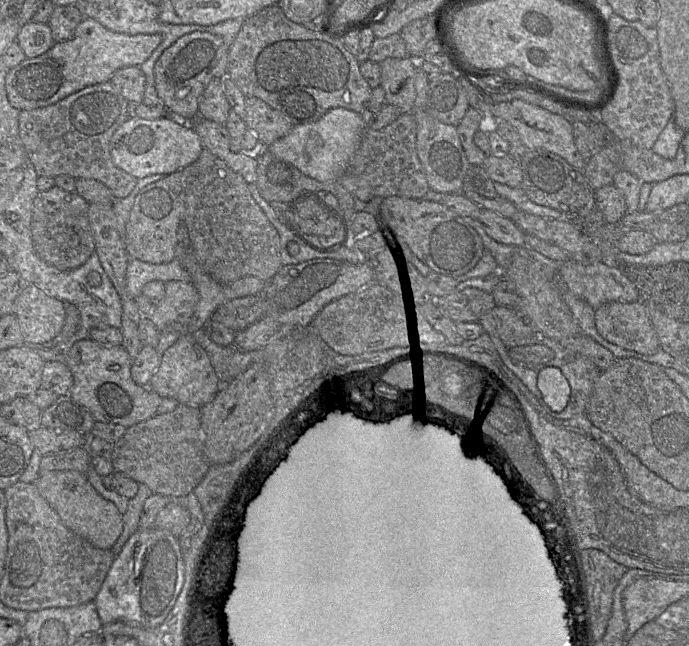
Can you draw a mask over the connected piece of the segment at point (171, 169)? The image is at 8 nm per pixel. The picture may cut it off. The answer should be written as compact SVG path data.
M172 116L157 119L129 117L110 140L110 154L115 166L138 179L153 174L169 175L185 168L198 159L203 149L193 127Z

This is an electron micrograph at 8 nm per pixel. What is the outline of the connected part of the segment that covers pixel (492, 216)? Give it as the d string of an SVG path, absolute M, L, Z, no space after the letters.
M485 208L480 209L476 217L470 218L479 221L486 233L495 241L508 245L525 246L525 233L510 218Z

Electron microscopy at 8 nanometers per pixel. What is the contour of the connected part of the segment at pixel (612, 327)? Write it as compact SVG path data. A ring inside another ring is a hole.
M611 301L594 309L597 332L608 342L640 354L653 354L659 339L640 301Z

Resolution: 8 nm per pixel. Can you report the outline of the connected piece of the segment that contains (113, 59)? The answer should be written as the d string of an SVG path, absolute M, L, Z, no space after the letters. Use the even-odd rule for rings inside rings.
M84 17L74 35L66 41L55 42L45 53L25 58L9 69L5 88L10 104L18 110L32 110L57 103L85 87L108 82L115 71L140 66L161 43L160 34L128 35L108 30L98 21Z

